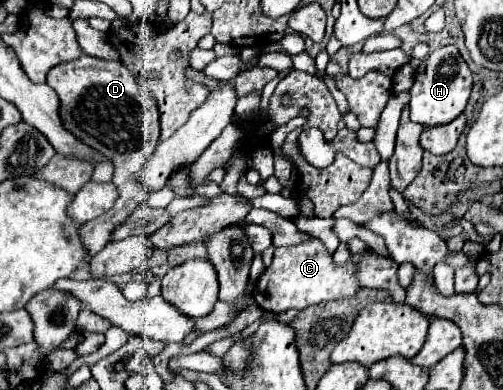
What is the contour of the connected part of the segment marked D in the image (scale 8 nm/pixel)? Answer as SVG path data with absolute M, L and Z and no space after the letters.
M80 56L68 64L58 64L48 72L48 84L60 96L60 116L66 130L78 136L84 144L108 156L116 170L112 182L116 184L118 198L114 206L102 216L86 222L78 232L90 256L100 252L112 236L112 230L122 224L132 210L144 200L142 184L130 180L138 172L146 158L154 152L160 136L160 114L152 92L142 92L132 72L120 62L106 62L92 56Z

